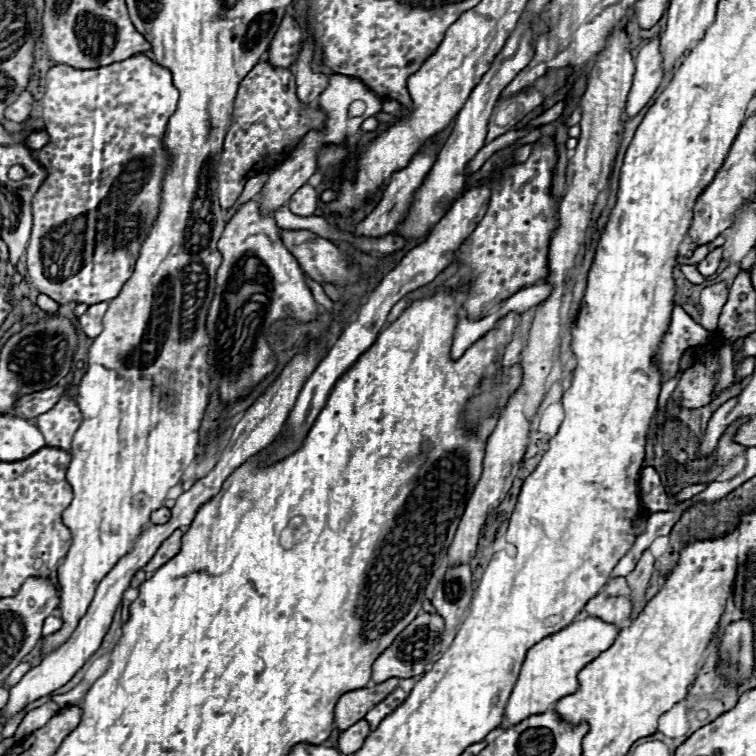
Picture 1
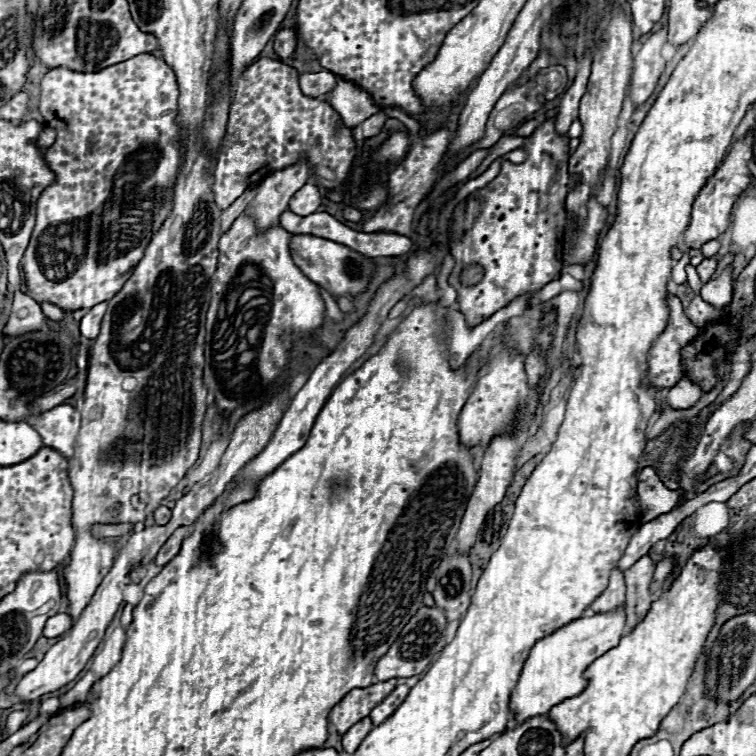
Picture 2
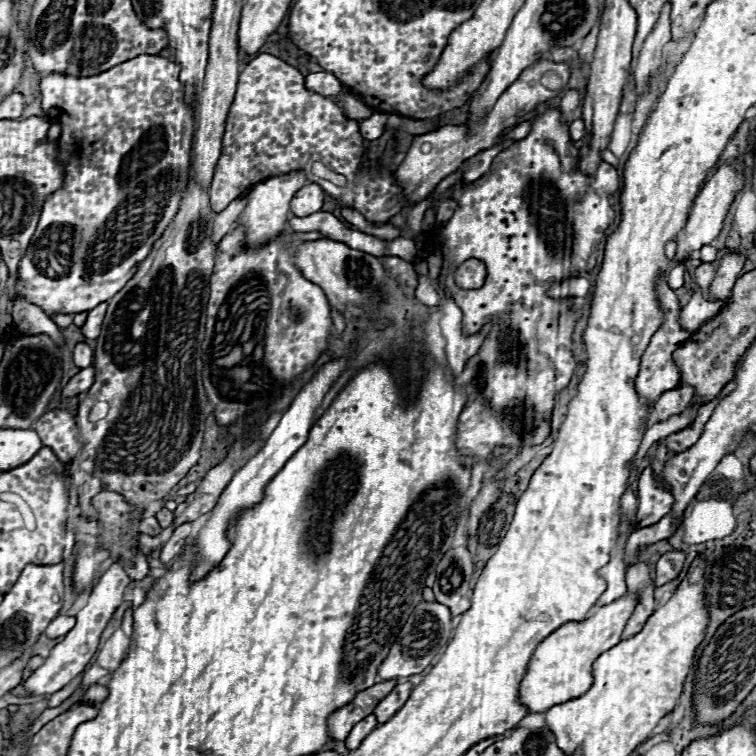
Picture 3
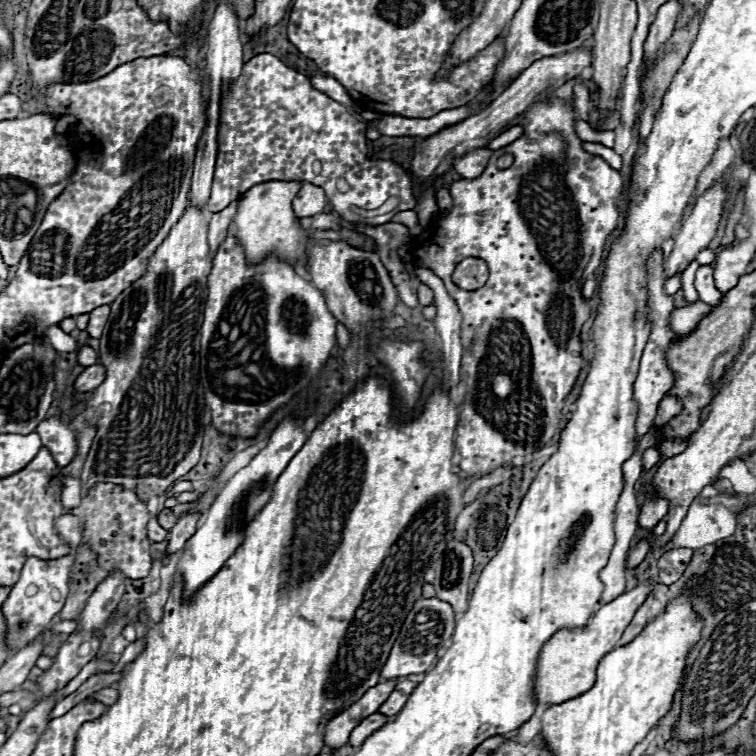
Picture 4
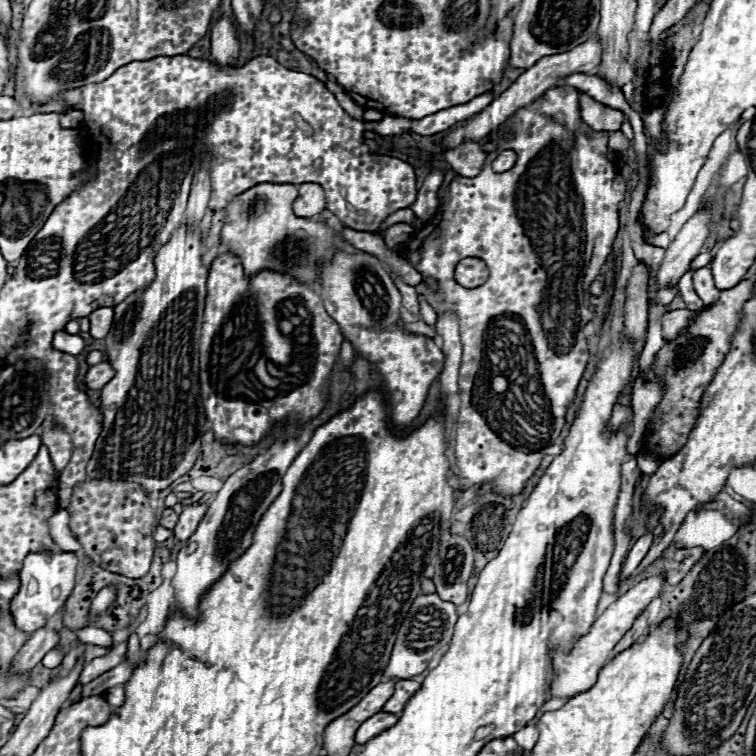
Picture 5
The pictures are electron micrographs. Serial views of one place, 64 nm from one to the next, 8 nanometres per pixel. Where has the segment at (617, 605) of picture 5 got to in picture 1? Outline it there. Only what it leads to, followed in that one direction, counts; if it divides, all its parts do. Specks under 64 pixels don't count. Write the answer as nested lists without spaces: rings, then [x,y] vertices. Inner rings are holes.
[[[584,618],[534,644],[526,654],[518,682],[510,694],[510,704],[506,704],[504,722],[500,728],[506,730],[508,724],[516,726],[520,724],[520,720],[534,716],[536,712],[546,712],[556,704],[556,700],[568,696],[568,692],[576,692],[576,688],[580,688],[580,682],[576,680],[580,668],[584,668],[584,664],[590,664],[596,656],[600,656],[604,648],[610,648],[618,632],[618,624],[608,624],[600,618]]]

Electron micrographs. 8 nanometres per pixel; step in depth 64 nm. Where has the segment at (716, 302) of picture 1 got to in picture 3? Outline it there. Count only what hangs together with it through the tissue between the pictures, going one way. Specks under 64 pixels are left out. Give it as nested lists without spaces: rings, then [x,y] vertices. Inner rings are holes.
[[[732,252],[732,254],[724,254],[720,258],[720,264],[716,266],[716,276],[714,282],[710,286],[710,292],[716,300],[728,300],[732,294],[732,288],[744,268],[746,262],[746,254],[742,252]]]

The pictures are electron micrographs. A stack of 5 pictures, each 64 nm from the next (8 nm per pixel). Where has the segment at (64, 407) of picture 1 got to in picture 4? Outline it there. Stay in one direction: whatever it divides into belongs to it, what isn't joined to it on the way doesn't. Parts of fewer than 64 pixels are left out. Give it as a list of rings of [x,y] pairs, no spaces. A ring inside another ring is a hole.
[[[48,418],[38,424],[36,432],[42,438],[42,444],[52,452],[56,464],[60,468],[68,466],[72,458],[76,456],[76,434],[74,430],[64,422],[64,418]]]

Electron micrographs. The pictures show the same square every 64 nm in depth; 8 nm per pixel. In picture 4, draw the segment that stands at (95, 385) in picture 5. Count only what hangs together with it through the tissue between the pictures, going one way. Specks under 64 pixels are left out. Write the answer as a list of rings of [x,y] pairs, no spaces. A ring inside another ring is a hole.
[[[94,364],[88,366],[74,382],[76,392],[90,392],[94,388],[98,388],[102,382],[106,380],[106,368],[102,364]]]

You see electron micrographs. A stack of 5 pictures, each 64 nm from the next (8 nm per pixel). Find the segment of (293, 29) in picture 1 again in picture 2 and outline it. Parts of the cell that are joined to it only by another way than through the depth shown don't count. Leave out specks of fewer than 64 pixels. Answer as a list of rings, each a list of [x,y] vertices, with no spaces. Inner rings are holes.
[[[284,28],[284,30],[280,30],[280,32],[276,34],[274,50],[276,50],[276,54],[278,54],[278,56],[284,60],[284,58],[288,58],[288,56],[294,52],[296,42],[298,42],[296,32],[294,32],[292,28]]]

